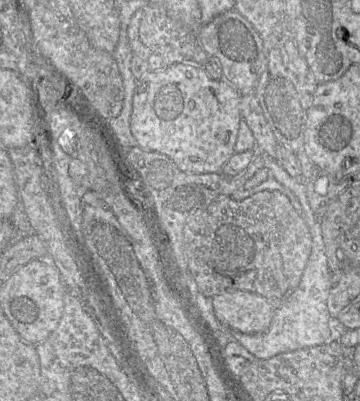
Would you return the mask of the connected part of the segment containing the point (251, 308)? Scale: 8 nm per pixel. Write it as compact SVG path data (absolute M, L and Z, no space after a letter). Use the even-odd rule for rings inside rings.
M226 290L212 297L212 306L218 321L243 334L266 331L274 314L267 298L242 290Z

